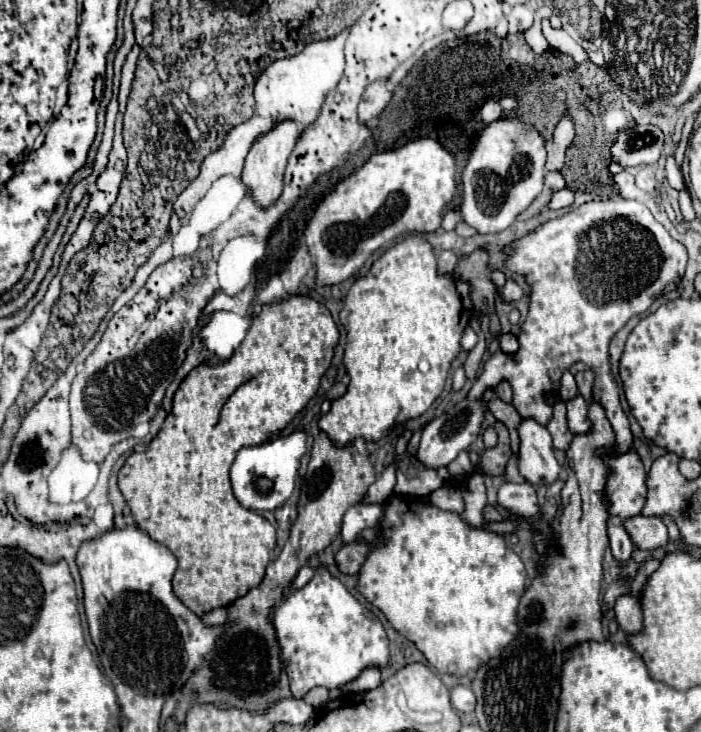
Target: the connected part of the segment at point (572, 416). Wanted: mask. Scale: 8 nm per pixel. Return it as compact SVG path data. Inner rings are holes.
M581 395L568 402L568 426L572 434L588 434L592 430L592 422L587 416L588 407L589 404Z

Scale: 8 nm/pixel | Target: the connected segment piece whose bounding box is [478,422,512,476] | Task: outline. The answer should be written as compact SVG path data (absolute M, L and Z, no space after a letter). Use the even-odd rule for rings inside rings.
M496 422L494 430L498 434L498 444L494 448L486 448L482 452L478 472L490 474L490 476L500 476L500 474L504 474L504 468L506 468L508 458L512 456L512 450L510 450L510 440L508 440L508 428L502 422Z

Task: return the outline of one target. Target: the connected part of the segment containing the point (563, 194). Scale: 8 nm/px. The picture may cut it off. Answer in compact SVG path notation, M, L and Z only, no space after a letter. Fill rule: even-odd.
M562 188L562 190L558 190L554 196L552 196L552 200L550 200L550 208L552 210L558 210L558 208L568 208L568 206L572 206L572 202L574 202L574 192L572 190L568 190L568 188Z

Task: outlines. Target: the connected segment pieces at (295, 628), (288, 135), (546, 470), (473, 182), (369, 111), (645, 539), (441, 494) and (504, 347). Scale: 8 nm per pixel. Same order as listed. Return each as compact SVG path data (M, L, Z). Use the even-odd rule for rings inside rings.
M320 566L314 578L294 590L274 612L274 628L282 648L282 660L294 698L302 698L316 686L340 688L360 676L364 668L388 668L388 636L382 622L354 598L344 582Z
M286 120L282 124L278 124L278 128L270 130L266 136L260 136L254 144L254 148L250 150L250 154L246 156L246 164L244 164L244 170L242 170L242 182L248 190L248 194L252 196L252 200L256 204L260 204L260 208L268 208L272 206L280 194L282 194L282 186L284 186L284 168L286 168L286 162L288 162L288 156L296 144L296 138L294 136L294 130L296 124Z
M522 420L520 424L520 452L518 470L534 486L552 484L560 474L560 464L556 462L552 438L546 428L536 420Z
M518 118L488 124L462 172L462 218L480 234L506 230L542 192L546 150L542 136Z
M374 82L366 88L366 92L362 94L362 100L358 104L358 118L360 122L368 122L370 118L376 118L386 104L390 102L392 92L388 90L388 86L384 82Z
M636 516L626 522L634 544L642 550L656 550L668 542L668 530L660 516Z
M442 486L442 488L434 490L430 494L430 504L438 506L440 510L450 510L450 512L456 512L456 514L464 512L464 500L462 500L460 492L452 486Z
M502 334L500 336L500 350L504 354L514 354L518 348L520 348L520 344L518 344L518 338L514 334Z

